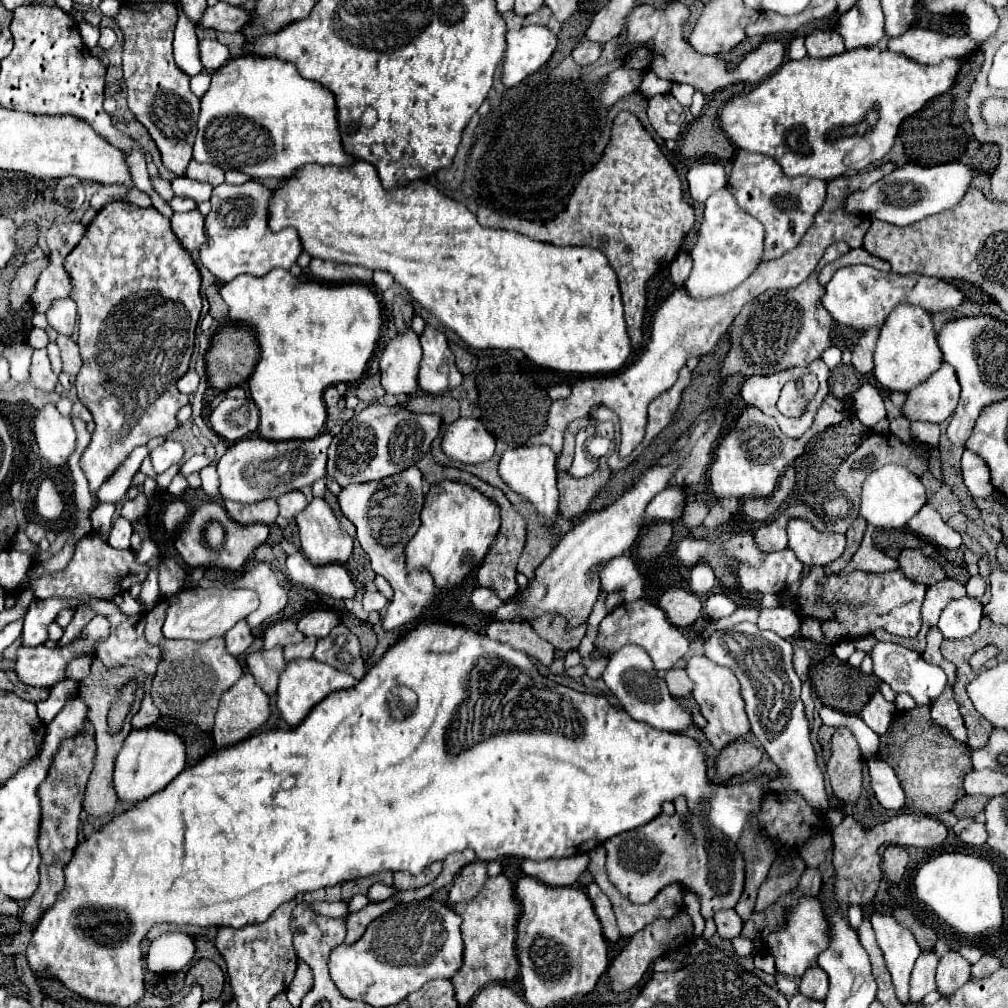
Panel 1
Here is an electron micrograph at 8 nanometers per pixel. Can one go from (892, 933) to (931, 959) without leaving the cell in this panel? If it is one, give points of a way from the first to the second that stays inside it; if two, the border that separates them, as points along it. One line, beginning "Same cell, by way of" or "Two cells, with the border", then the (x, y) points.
Two cells, with the border (910, 1001), (911, 974), (913, 968), (915, 967), (915, 962), (917, 961), (917, 958), (919, 958), (919, 956), (921, 955), (922, 951)

